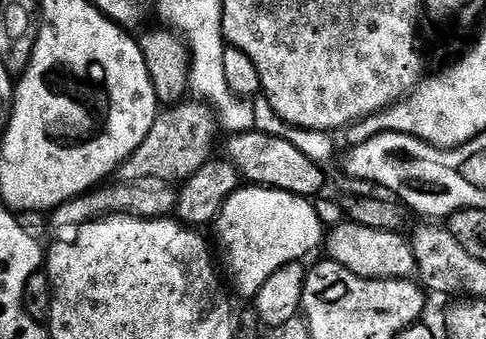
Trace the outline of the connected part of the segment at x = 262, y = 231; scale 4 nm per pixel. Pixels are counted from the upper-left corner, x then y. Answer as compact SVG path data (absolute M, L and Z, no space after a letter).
M249 185L245 188L238 188L220 209L220 217L214 223L216 234L220 237L220 250L224 253L222 266L232 277L236 290L242 297L248 300L255 299L256 294L262 288L272 273L278 272L284 265L291 262L299 262L306 259L311 250L321 249L326 238L326 226L320 223L320 214L311 205L309 199L302 198L298 194L291 194L285 190L274 190L266 186Z

